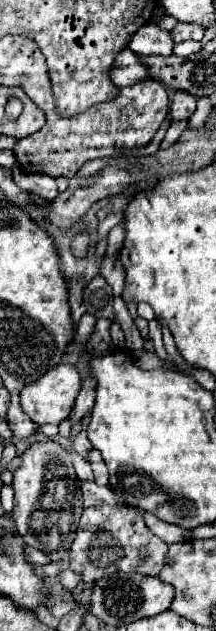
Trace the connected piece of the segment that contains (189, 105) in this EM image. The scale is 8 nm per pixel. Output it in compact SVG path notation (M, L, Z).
M177 91L173 101L171 101L171 117L173 121L179 121L179 119L189 119L195 111L195 95L187 93L187 91Z

